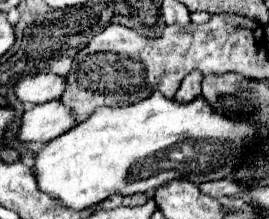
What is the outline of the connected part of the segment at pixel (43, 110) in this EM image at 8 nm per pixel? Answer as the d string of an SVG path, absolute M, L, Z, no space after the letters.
M52 100L30 106L22 114L16 138L20 142L50 142L72 126L76 126L72 112L60 100Z

